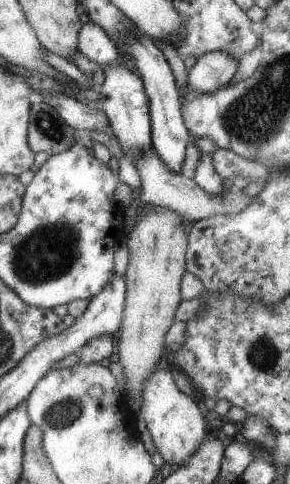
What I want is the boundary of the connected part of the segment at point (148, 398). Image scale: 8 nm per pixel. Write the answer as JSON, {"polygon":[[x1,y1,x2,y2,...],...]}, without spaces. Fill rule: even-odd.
{"polygon":[[157,370,148,377,144,383,144,390,142,393,142,408,140,409,140,417,145,419,145,423,152,435,154,445,158,452,163,457,166,464,183,464,189,459,203,443,203,440,208,436,206,431,207,423,205,423,205,413,203,408,200,408,197,402,193,401,192,396,183,394,178,388,170,371]]}

